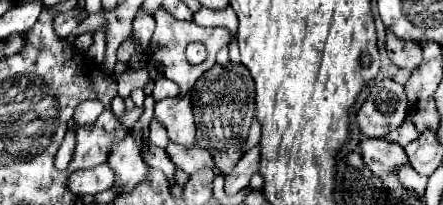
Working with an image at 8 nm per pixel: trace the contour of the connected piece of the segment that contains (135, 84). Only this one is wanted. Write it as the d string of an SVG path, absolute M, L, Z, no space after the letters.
M127 67L119 77L117 77L117 85L119 85L119 95L125 99L131 95L133 89L145 87L145 83L149 81L149 71L141 69L139 73L135 73L135 69Z

